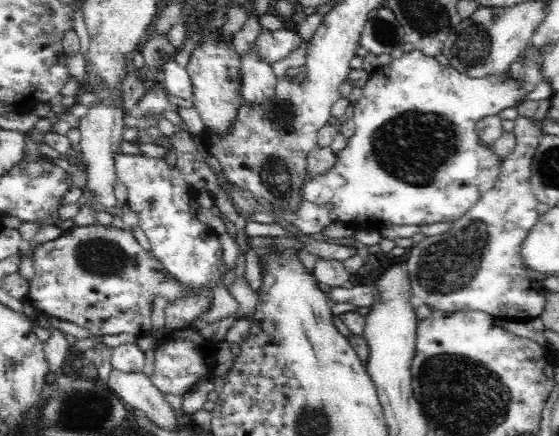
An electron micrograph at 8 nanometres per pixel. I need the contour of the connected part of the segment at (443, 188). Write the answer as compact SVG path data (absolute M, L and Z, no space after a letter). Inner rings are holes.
M415 49L388 66L379 66L362 86L363 96L354 103L354 135L337 153L334 166L323 175L306 174L301 188L304 201L329 209L333 222L341 222L354 233L364 229L380 230L388 226L418 226L452 223L468 212L500 176L502 160L492 147L486 147L476 131L476 124L486 116L498 115L504 108L517 107L528 94L522 78L504 74L471 77L447 68L434 57Z

